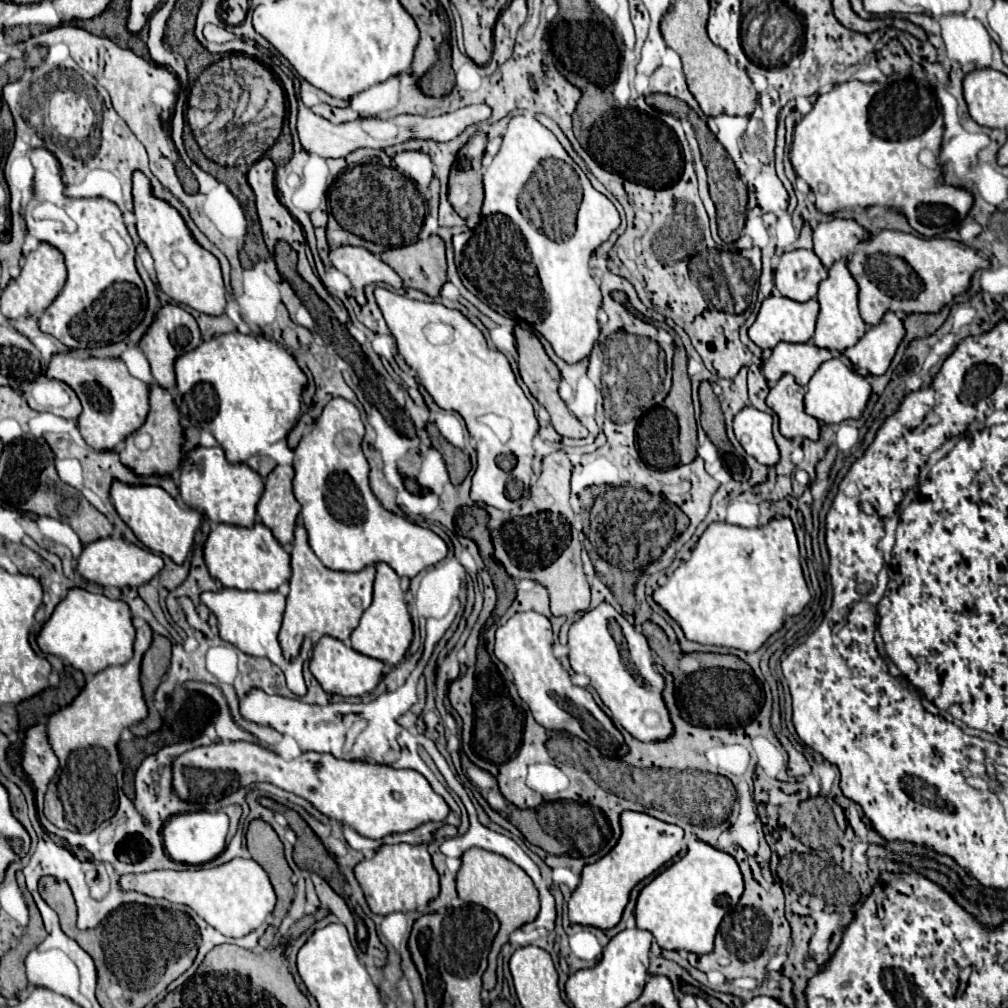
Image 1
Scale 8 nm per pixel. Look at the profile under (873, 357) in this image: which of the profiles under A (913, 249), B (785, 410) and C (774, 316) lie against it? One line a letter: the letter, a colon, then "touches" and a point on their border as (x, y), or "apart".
A: touches (883, 316)
B: apart
C: apart

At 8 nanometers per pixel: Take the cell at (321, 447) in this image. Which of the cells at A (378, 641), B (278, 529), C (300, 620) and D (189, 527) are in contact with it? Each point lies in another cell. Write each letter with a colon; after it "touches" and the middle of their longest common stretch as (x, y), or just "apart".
A: touches (390, 567)
B: touches (293, 493)
C: touches (321, 560)
D: apart

